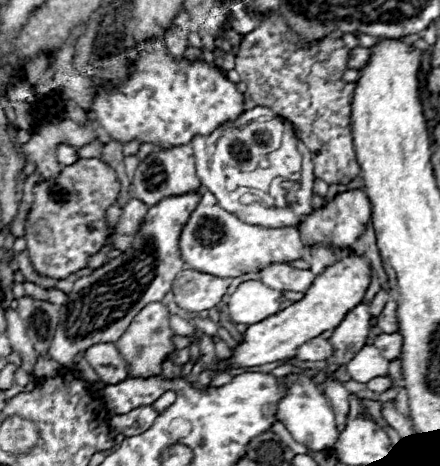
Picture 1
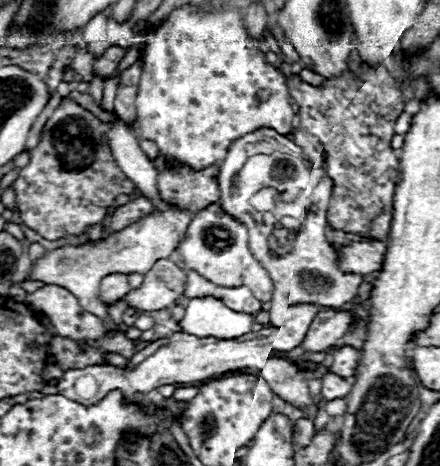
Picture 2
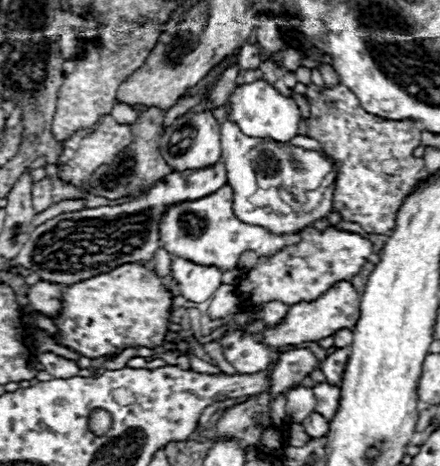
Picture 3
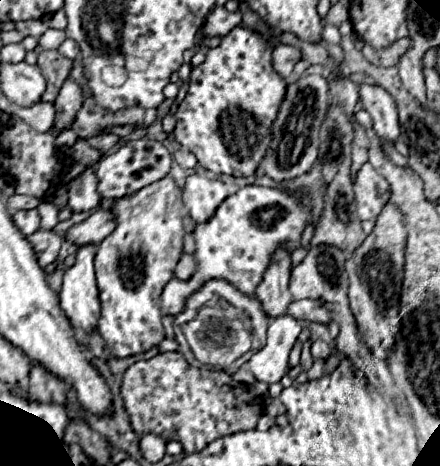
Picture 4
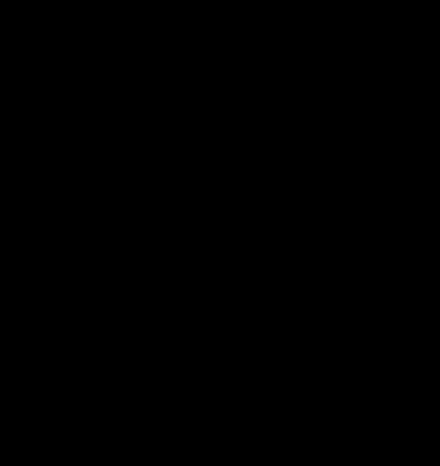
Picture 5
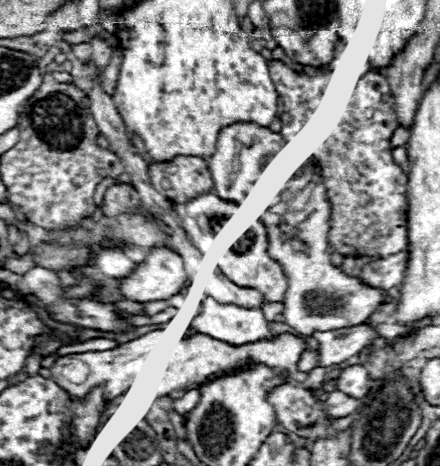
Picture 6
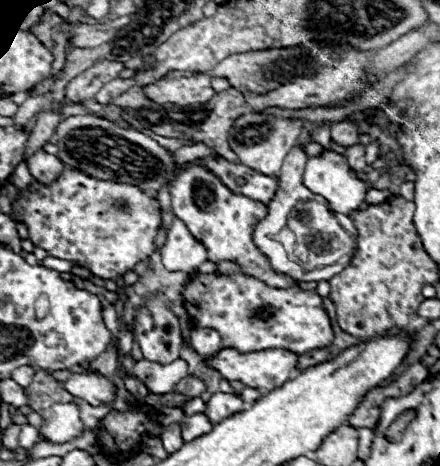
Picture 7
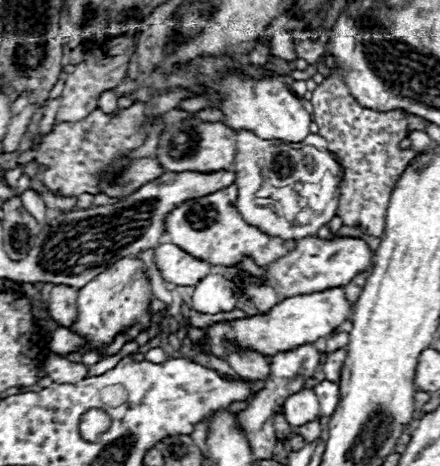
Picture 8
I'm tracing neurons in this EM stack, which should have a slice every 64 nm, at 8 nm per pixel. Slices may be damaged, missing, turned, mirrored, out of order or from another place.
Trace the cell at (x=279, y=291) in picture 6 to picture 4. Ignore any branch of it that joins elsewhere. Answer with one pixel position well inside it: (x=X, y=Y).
(x=234, y=248)

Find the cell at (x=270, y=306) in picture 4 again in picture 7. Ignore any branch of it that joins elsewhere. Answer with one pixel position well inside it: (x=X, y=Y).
(x=243, y=180)

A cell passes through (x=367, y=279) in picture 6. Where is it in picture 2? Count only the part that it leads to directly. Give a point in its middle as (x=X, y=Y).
(x=359, y=258)

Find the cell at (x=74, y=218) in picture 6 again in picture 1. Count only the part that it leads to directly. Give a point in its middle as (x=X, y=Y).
(x=68, y=224)

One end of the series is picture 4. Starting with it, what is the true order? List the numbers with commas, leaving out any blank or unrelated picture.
4, 7, 3, 8, 1, 2, 6

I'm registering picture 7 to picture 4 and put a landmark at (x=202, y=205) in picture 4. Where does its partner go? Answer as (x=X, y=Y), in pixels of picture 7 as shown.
(x=198, y=250)

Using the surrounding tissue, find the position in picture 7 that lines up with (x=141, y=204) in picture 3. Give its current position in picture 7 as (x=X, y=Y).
(x=179, y=157)

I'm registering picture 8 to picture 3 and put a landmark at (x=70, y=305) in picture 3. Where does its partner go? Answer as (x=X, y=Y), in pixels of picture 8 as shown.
(x=77, y=307)

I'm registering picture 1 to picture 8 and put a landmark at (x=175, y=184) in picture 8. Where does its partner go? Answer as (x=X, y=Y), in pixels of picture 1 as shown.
(x=162, y=211)

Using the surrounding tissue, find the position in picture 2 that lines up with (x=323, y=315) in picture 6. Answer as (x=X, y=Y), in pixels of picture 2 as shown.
(x=314, y=293)

